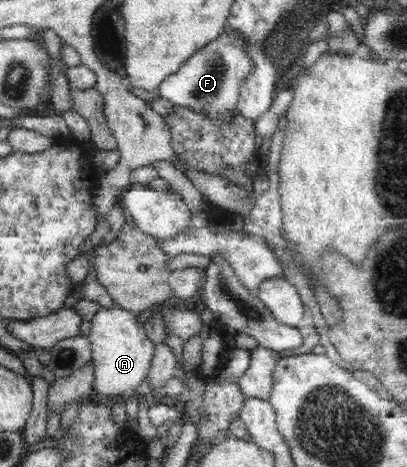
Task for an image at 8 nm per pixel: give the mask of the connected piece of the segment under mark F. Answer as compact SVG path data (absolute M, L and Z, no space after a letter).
M232 37L229 42L215 40L185 60L177 73L168 75L161 82L158 91L163 98L179 108L207 116L207 120L222 121L219 122L219 128L222 128L234 120L241 84L245 78L249 77L249 74L252 74L253 70L254 65L237 38Z

